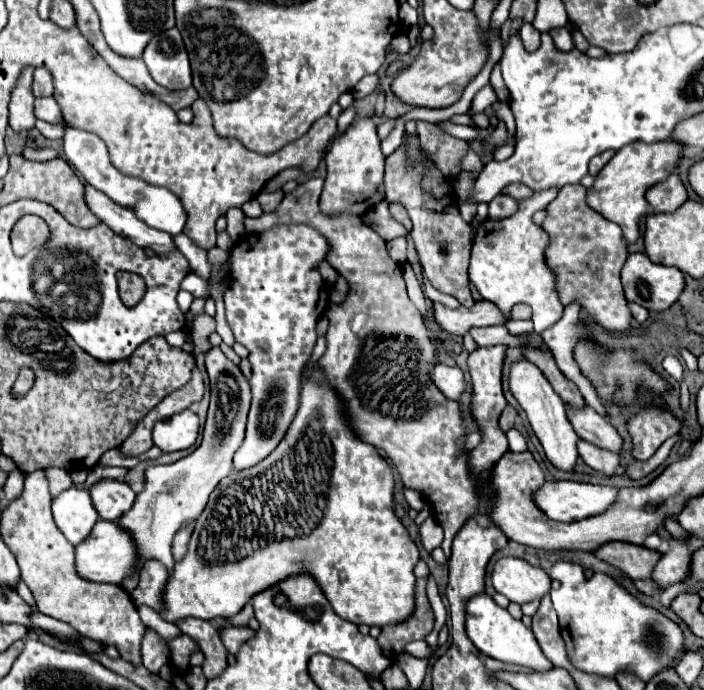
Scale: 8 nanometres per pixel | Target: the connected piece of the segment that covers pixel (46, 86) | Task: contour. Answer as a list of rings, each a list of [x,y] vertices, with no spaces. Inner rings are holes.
[[[34,70],[32,92],[34,92],[34,96],[36,96],[36,98],[42,98],[42,96],[52,96],[52,92],[54,92],[52,80],[40,80],[40,70]]]

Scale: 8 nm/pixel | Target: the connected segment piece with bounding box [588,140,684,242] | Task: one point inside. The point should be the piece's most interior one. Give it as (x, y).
(618, 194)

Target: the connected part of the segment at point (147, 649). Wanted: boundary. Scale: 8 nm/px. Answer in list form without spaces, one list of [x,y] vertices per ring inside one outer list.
[[[148,630],[142,640],[142,662],[152,674],[158,674],[160,668],[168,664],[166,642],[154,630]]]

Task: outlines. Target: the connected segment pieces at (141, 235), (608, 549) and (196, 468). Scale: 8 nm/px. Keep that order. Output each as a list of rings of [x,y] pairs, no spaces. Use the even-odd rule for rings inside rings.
[[[84,184],[84,200],[86,200],[88,208],[106,226],[110,226],[116,234],[126,236],[134,244],[138,244],[142,248],[152,248],[160,256],[164,256],[164,252],[172,252],[172,248],[176,248],[172,234],[146,226],[142,220],[138,220],[134,216],[134,212],[130,208],[116,204],[114,200],[104,196],[104,192],[92,188],[90,184]]]
[[[628,542],[604,544],[594,554],[606,560],[608,564],[620,568],[624,574],[628,574],[634,580],[650,580],[652,568],[662,556],[662,552],[658,550],[650,550],[646,546],[636,546]]]
[[[212,348],[212,350],[206,352],[206,370],[208,370],[208,378],[210,378],[212,398],[210,398],[210,410],[208,410],[208,418],[206,418],[206,426],[204,426],[202,444],[190,456],[180,458],[174,464],[168,464],[168,466],[160,466],[160,464],[158,466],[148,466],[146,468],[146,488],[144,488],[144,492],[140,492],[136,496],[136,502],[134,502],[132,510],[126,512],[120,518],[120,526],[124,526],[132,534],[132,538],[136,540],[136,546],[138,546],[138,552],[140,552],[140,562],[144,562],[148,558],[160,560],[168,568],[168,574],[172,574],[172,566],[174,566],[172,552],[170,552],[172,538],[174,538],[176,530],[184,522],[194,520],[194,518],[200,516],[200,512],[204,510],[204,506],[206,506],[212,490],[218,486],[218,482],[222,478],[226,478],[232,472],[232,456],[240,448],[240,444],[244,440],[246,416],[248,416],[248,408],[250,408],[250,386],[248,386],[248,380],[240,372],[238,364],[232,364],[232,360],[228,360],[222,354],[220,348]]]

